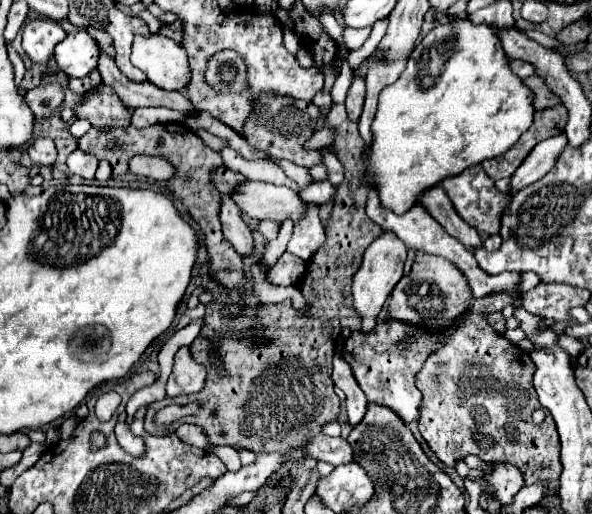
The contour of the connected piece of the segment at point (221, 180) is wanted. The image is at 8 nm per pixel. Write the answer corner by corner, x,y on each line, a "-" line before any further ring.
219,167
217,173
213,175
213,181
217,185
217,189
223,193
223,195
229,195
231,191
235,191
235,183
241,183
243,181
243,175
241,173
235,173
227,167

